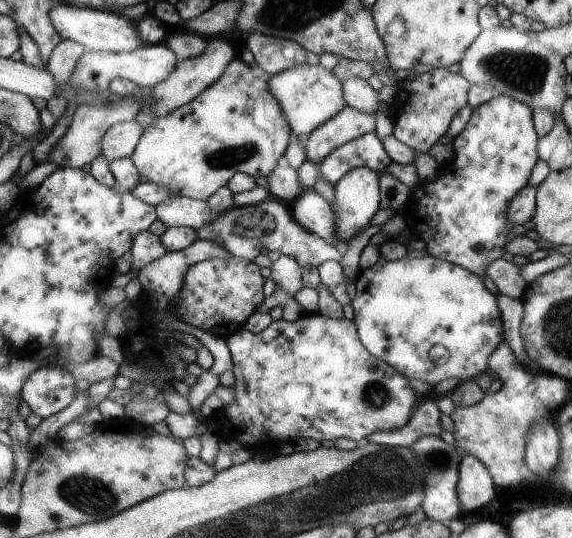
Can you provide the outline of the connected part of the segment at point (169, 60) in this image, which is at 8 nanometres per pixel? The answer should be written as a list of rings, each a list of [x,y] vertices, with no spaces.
[[[146,44],[133,51],[108,52],[92,51],[84,53],[84,56],[78,60],[75,69],[70,75],[73,84],[82,91],[92,91],[93,93],[103,93],[109,90],[111,82],[118,77],[124,77],[133,80],[140,87],[153,88],[167,79],[173,68],[178,64],[177,54],[168,46],[168,44]]]

